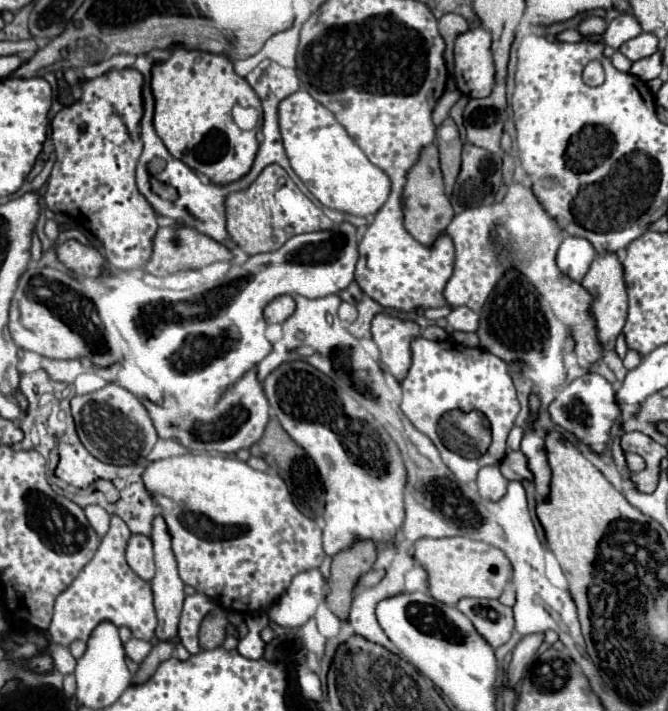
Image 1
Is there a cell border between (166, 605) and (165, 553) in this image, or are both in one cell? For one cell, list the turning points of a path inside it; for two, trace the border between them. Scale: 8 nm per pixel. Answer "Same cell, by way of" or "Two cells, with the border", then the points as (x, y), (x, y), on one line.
Same cell, by way of (172, 593)

